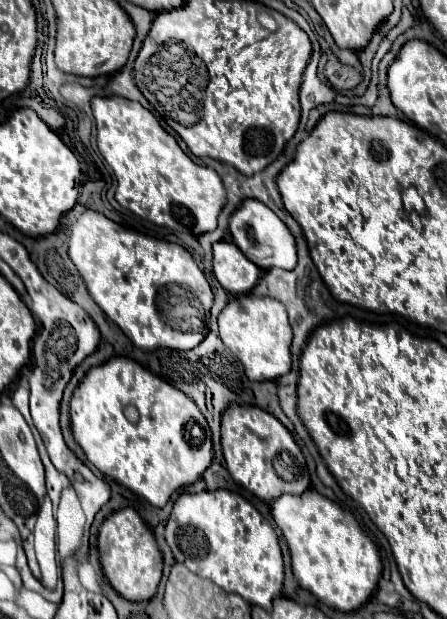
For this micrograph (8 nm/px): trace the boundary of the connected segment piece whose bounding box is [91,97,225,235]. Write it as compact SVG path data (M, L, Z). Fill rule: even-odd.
M93 97L91 109L97 123L97 147L117 177L115 199L121 207L181 233L201 235L217 229L225 189L211 167L193 163L177 139L139 103L123 97Z

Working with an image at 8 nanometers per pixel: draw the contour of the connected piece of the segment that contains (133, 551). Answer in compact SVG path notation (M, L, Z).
M131 507L111 513L99 529L97 537L99 561L111 587L127 601L147 601L157 593L163 575L163 557L155 537L139 513Z

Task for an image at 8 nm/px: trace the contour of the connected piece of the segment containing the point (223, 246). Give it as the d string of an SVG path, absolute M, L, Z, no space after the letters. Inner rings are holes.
M217 241L213 245L213 273L221 287L231 295L249 293L259 279L259 267L229 241Z

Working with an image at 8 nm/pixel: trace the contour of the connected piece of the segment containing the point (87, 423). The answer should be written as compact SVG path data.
M113 357L85 373L71 397L71 431L103 475L155 507L165 507L177 489L195 483L213 459L211 431L197 405L127 357Z

